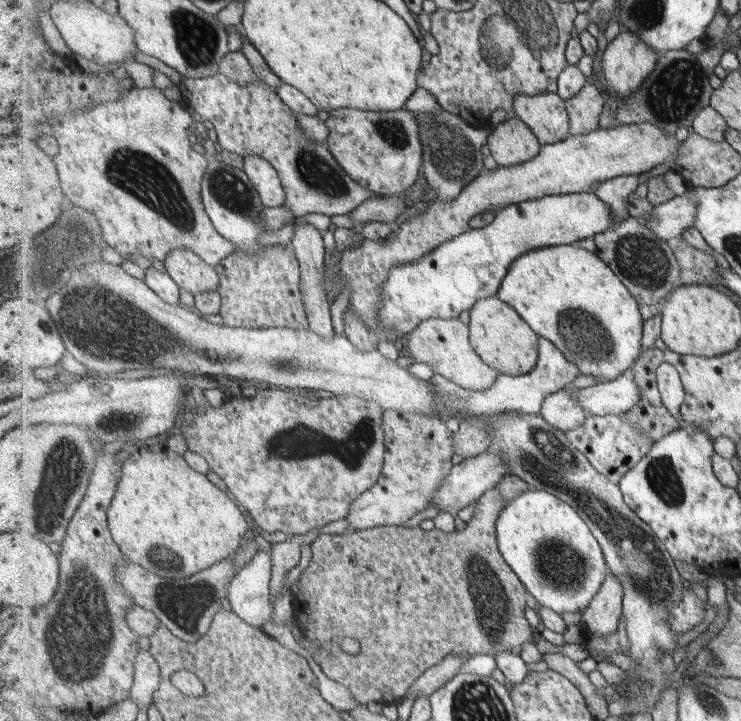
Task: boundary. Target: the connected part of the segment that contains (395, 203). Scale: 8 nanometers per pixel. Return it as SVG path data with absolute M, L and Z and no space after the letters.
M376 196L363 202L359 208L349 214L349 218L355 230L360 230L369 222L386 223L393 226L397 218L401 216L404 207L405 205L395 196L387 198Z

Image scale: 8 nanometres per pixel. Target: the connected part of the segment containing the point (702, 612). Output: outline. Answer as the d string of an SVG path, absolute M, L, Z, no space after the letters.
M688 587L683 590L683 598L669 612L669 622L671 622L671 628L675 630L675 634L685 634L685 632L697 628L705 620L709 606L708 602L697 598L693 590Z

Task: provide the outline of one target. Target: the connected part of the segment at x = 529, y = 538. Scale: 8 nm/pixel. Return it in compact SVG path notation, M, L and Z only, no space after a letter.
M533 488L511 500L499 518L497 538L503 558L523 582L526 590L538 602L537 604L551 608L559 615L584 613L610 573L610 566L603 553L603 548L583 516L571 504L567 504L559 496L555 496L547 490Z

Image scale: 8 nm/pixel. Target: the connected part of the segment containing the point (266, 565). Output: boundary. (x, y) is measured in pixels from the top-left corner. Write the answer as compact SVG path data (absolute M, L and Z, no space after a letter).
M261 550L259 554L246 564L239 574L234 577L234 584L228 589L228 597L232 601L232 611L234 611L244 622L260 627L263 624L273 624L271 616L273 616L274 604L271 590L269 589L269 581L273 571L272 552Z

